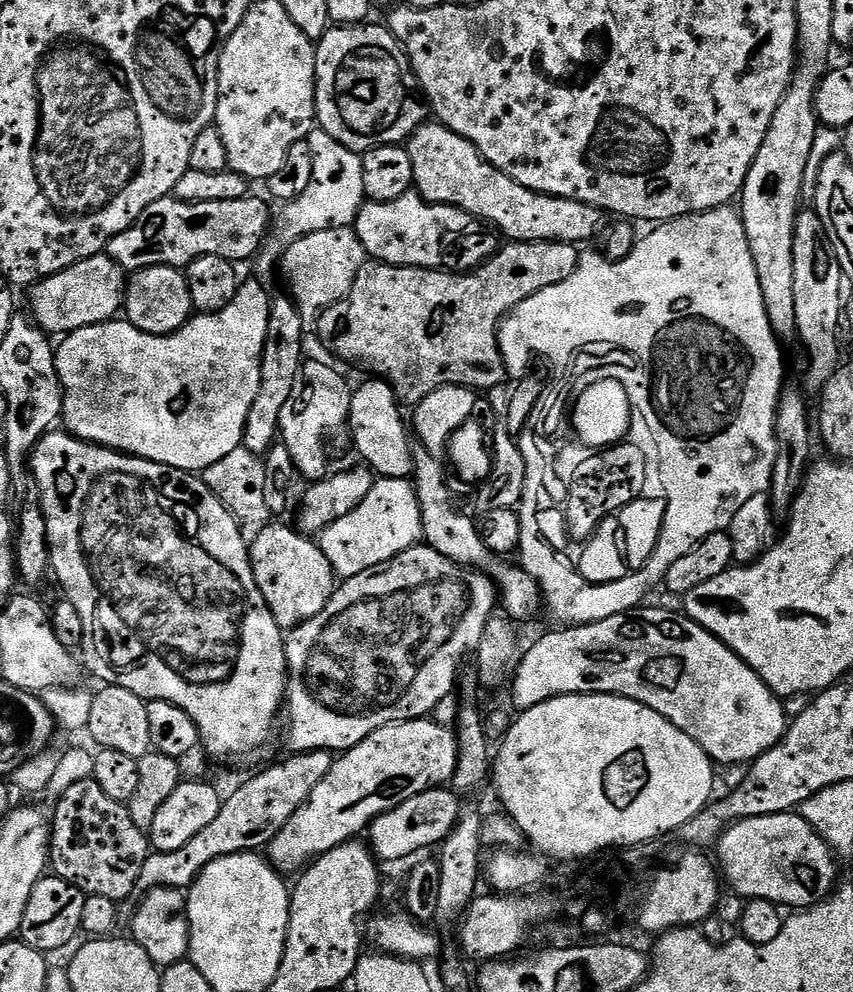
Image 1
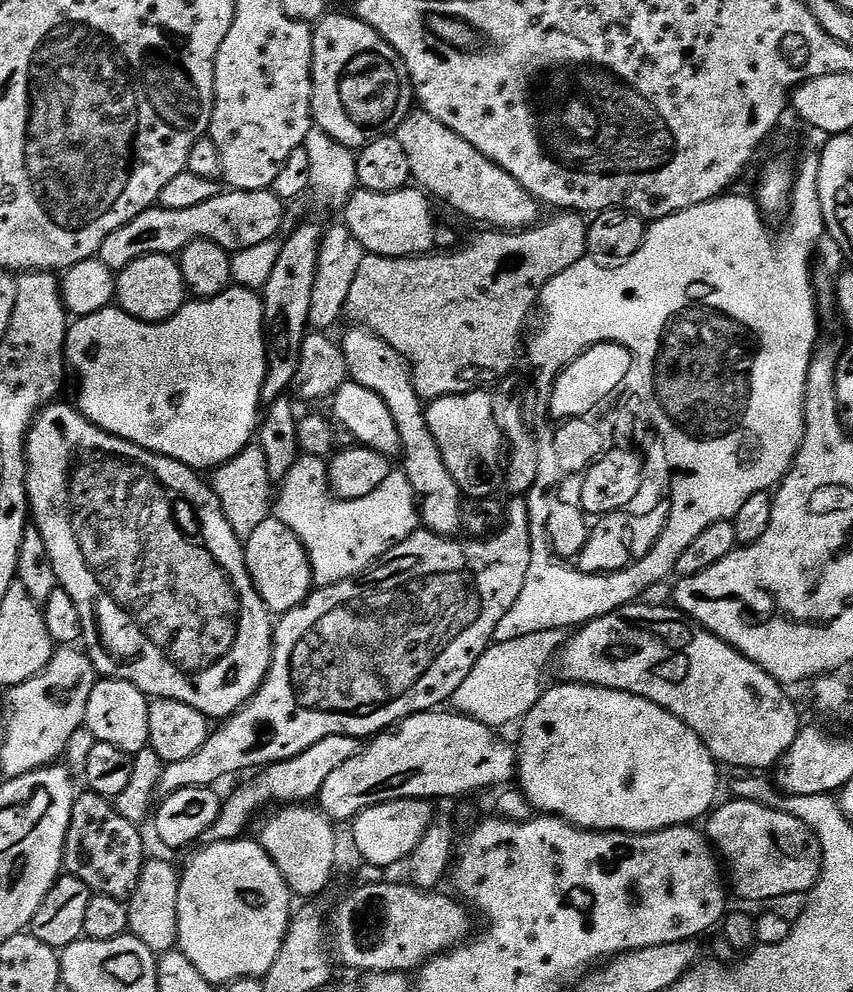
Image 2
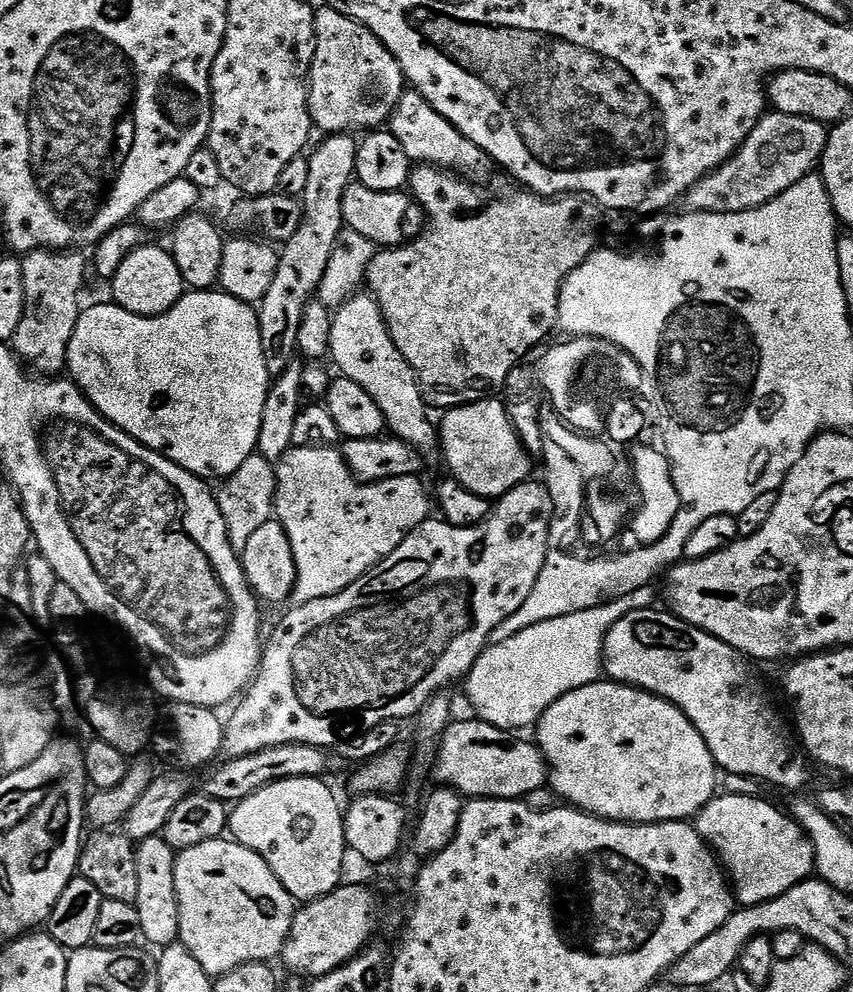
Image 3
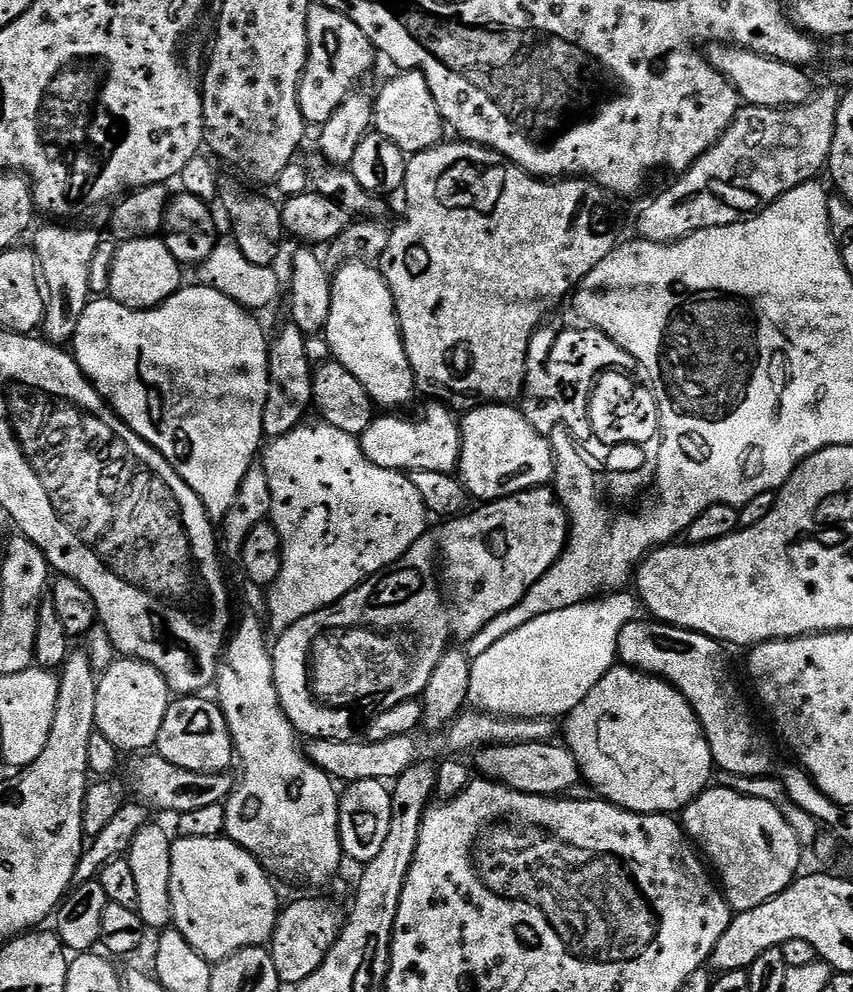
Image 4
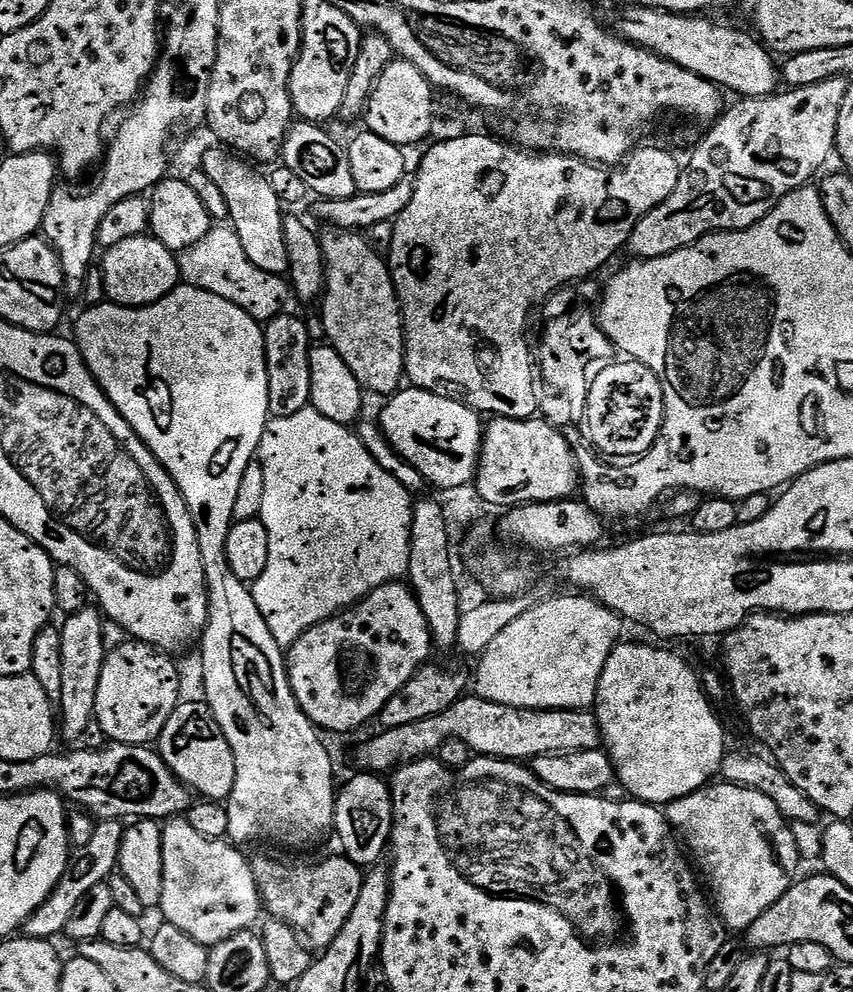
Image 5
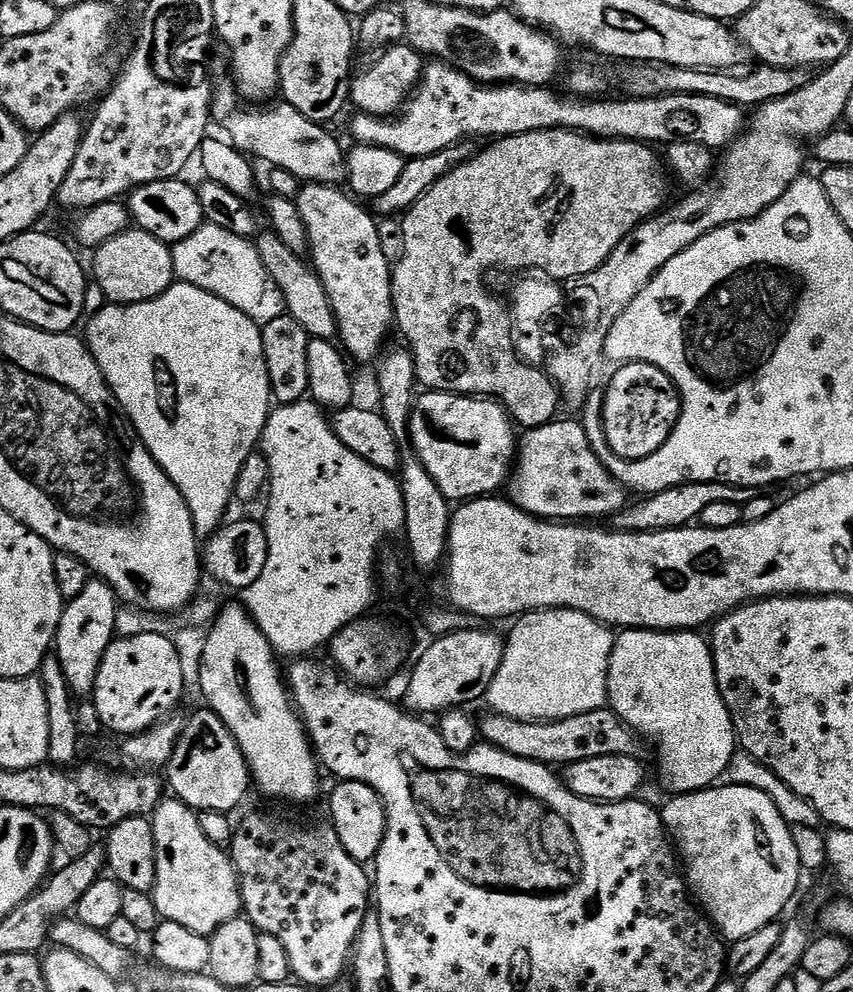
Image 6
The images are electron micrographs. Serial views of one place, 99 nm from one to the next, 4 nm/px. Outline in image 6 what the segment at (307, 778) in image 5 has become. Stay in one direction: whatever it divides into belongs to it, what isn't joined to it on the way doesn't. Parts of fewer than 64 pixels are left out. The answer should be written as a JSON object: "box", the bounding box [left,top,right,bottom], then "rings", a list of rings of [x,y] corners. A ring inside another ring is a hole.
{"box":[86,282,322,804],"rings":[[[179,282],[173,283],[172,287],[167,288],[158,298],[146,302],[137,304],[105,303],[101,312],[91,317],[87,323],[86,343],[94,362],[98,362],[98,370],[102,370],[114,398],[119,402],[124,413],[128,415],[128,421],[136,427],[140,440],[146,445],[150,455],[156,459],[157,466],[166,473],[170,482],[174,482],[174,486],[187,502],[197,537],[207,538],[214,535],[225,523],[224,515],[228,512],[228,503],[233,503],[234,500],[236,480],[243,469],[243,464],[257,451],[260,436],[264,432],[264,424],[268,420],[272,388],[268,384],[266,358],[260,337],[261,325],[246,318],[246,314],[242,314],[242,310],[234,310],[234,306],[230,306],[230,302],[222,302],[222,298],[218,298],[206,290],[198,290],[198,286]],[[243,603],[228,604],[219,609],[216,619],[212,621],[207,629],[208,637],[204,640],[204,653],[200,656],[200,688],[204,691],[204,696],[208,699],[207,707],[218,714],[218,718],[230,730],[230,734],[238,742],[242,754],[248,763],[251,783],[264,796],[273,796],[276,800],[293,800],[296,804],[308,804],[315,796],[321,795],[320,782],[322,779],[321,769],[318,767],[318,761],[315,752],[312,750],[312,742],[308,739],[308,733],[304,731],[304,721],[300,719],[292,702],[291,695],[286,687],[285,677],[282,675],[282,668],[276,665],[278,661],[277,653],[273,652],[270,642],[262,634],[262,630],[252,621],[252,615],[244,609]]]}

